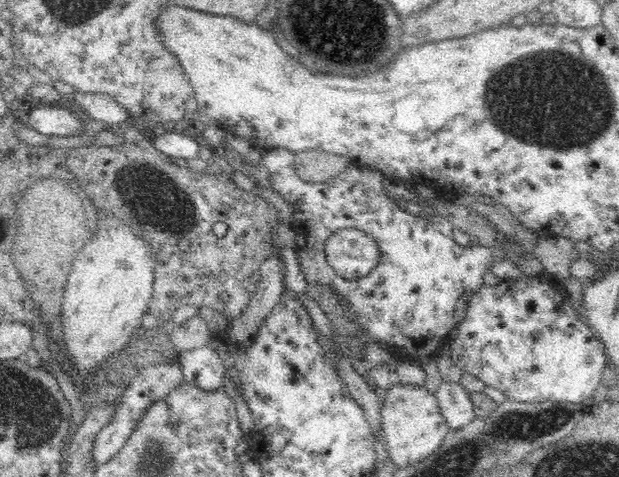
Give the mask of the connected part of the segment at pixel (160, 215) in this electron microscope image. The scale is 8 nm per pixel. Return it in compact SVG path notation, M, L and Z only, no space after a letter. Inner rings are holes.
M128 128L128 138L124 140L124 146L115 145L115 146L82 146L79 148L68 148L66 151L66 160L65 165L69 169L72 174L74 174L77 180L81 182L81 188L83 188L84 192L87 194L87 203L91 203L94 208L98 208L100 212L112 212L116 218L120 218L120 220L124 220L124 224L128 224L128 226L132 226L134 228L134 232L138 232L142 238L146 239L146 243L152 246L151 248L151 257L152 261L154 261L154 284L153 284L153 294L152 298L149 302L148 310L142 315L140 324L147 329L166 329L168 325L171 324L174 310L178 310L181 306L186 305L196 305L198 308L202 308L202 306L206 306L206 308L213 308L215 311L219 311L223 313L227 322L232 322L234 318L240 318L242 316L242 312L248 308L248 304L250 304L250 300L252 300L252 296L256 294L256 286L254 286L254 282L252 282L252 274L259 270L260 266L262 266L262 262L266 260L266 258L272 255L272 241L275 239L275 229L278 227L280 223L280 215L279 211L272 205L272 203L268 202L266 199L258 196L255 197L252 195L250 191L246 191L243 189L239 189L236 187L234 181L231 179L230 174L212 175L208 174L207 171L194 171L190 166L180 166L172 163L170 161L170 157L166 156L163 152L160 152L152 142L148 142L148 140L144 140L144 136L148 136L149 134L142 134L136 130L136 128ZM216 222L224 222L224 224L228 225L226 235L222 238L216 237L216 234L212 231L212 226L216 224ZM180 238L188 238L190 240L190 250L188 252L181 252L178 248L178 240Z

